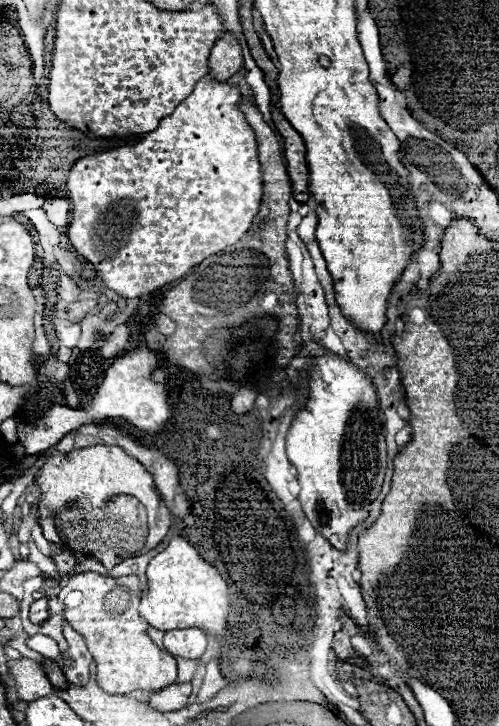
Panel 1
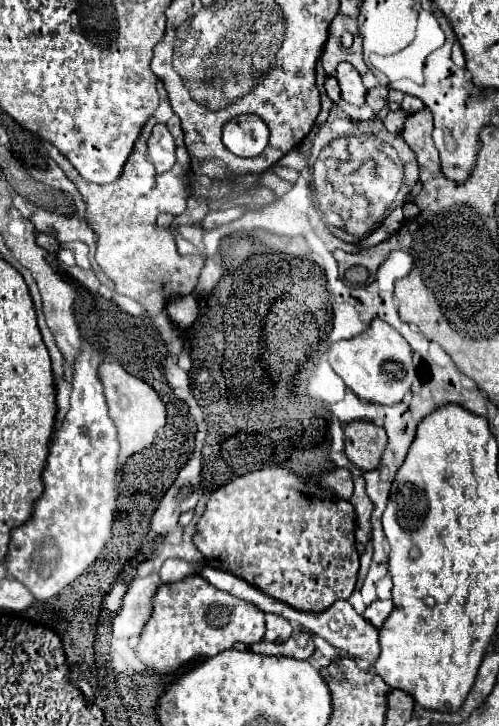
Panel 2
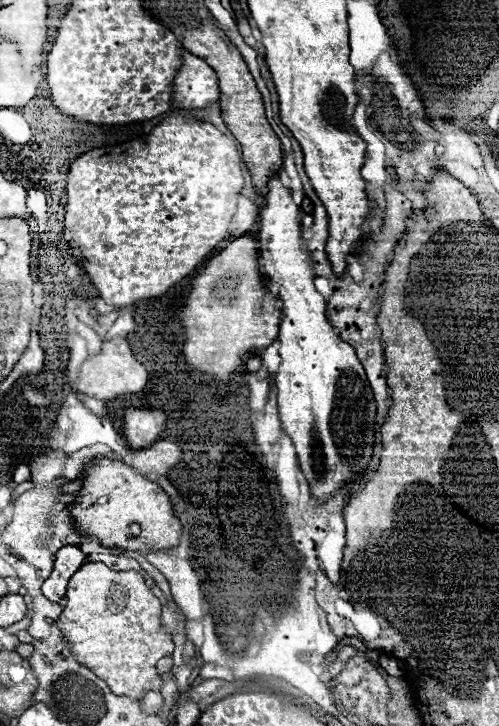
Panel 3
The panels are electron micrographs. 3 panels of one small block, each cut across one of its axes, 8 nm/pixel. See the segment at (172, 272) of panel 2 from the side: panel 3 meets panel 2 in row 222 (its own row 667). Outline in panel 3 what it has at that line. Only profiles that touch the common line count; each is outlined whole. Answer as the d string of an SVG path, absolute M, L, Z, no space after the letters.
M90 562L80 566L70 578L66 590L66 606L58 620L58 626L78 662L88 666L98 678L102 678L114 694L142 698L150 690L162 690L164 682L156 670L160 658L170 656L174 650L172 636L160 626L160 600L146 586L144 578L136 570L114 572L102 562Z

